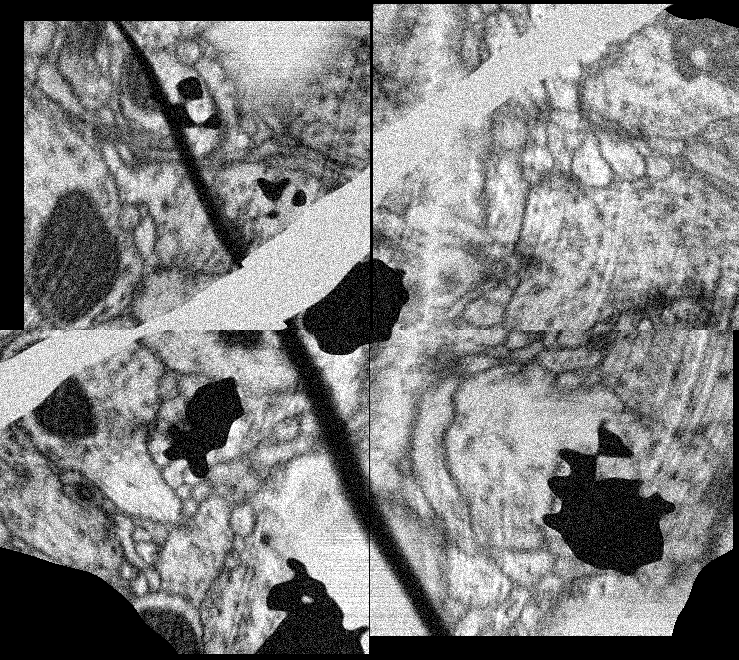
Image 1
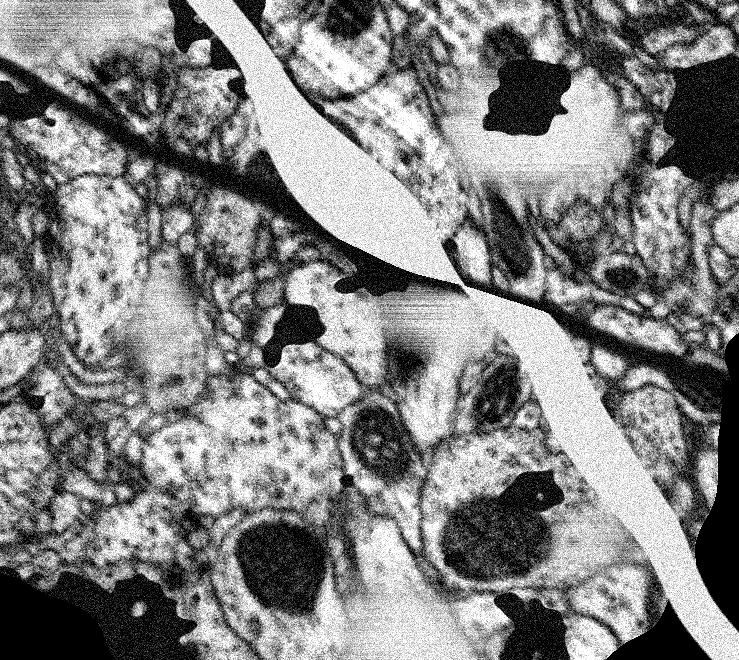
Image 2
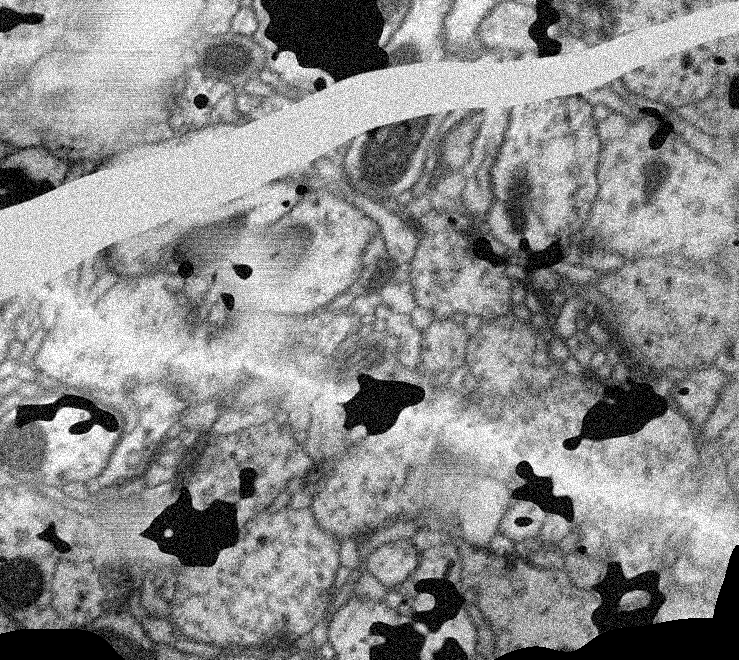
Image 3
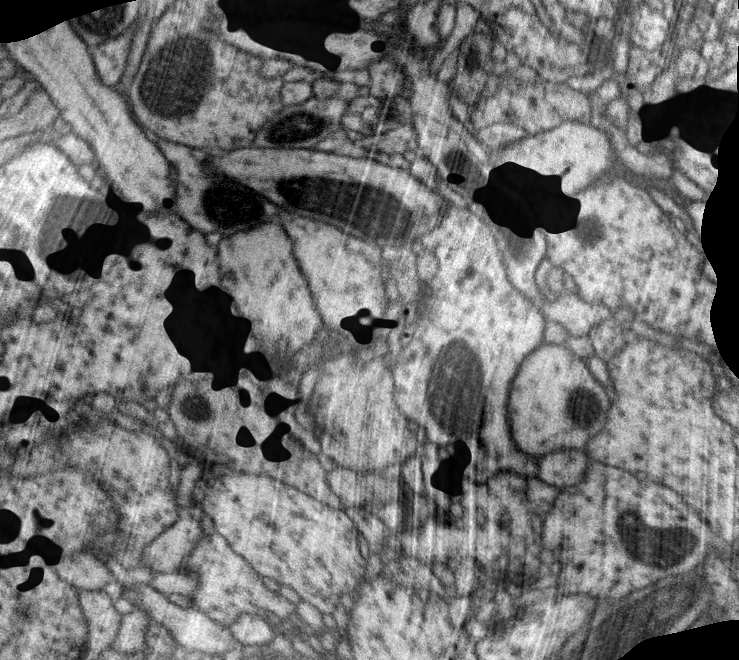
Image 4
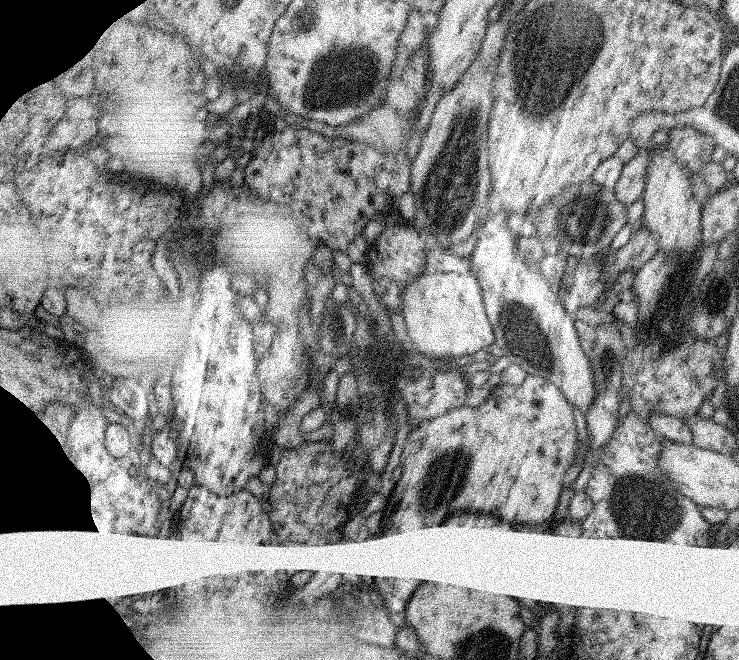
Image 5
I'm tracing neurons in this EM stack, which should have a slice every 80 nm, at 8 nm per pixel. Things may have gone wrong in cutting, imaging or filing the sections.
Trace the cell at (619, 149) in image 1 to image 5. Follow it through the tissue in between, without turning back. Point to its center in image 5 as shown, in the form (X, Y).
(86, 312)

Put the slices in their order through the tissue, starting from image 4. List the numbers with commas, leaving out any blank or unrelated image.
4, 2, 5, 3, 1

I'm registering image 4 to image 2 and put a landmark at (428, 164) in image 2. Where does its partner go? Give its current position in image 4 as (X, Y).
(486, 275)

